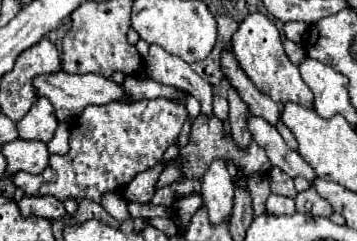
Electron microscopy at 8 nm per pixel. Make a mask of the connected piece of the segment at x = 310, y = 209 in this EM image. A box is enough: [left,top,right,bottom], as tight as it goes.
[295,188,333,218]

